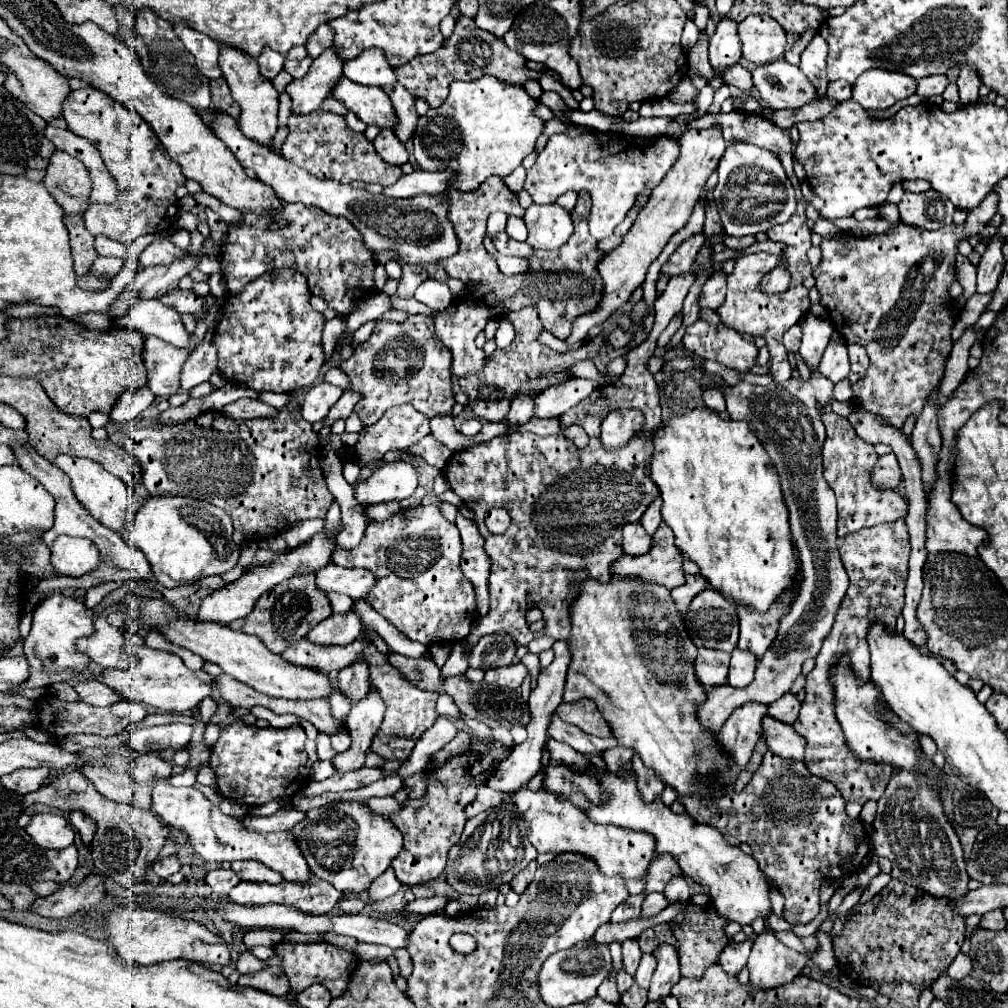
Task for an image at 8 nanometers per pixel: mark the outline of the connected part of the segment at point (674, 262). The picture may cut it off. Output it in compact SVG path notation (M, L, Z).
M698 234L698 236L692 236L688 238L686 242L680 244L680 248L670 256L670 260L662 266L660 274L666 274L666 276L678 276L678 274L684 274L692 268L692 262L696 260L696 254L698 250L702 248L704 244L704 236Z

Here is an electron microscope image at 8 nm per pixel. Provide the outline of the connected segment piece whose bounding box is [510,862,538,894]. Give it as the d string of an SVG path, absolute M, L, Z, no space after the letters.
M530 862L522 872L518 872L514 878L512 878L512 882L510 882L510 886L512 886L512 890L516 892L516 894L522 894L526 888L528 888L528 884L534 880L534 872L536 872L536 862Z

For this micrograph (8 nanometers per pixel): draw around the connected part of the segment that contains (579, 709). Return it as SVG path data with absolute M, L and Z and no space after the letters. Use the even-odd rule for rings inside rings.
M580 700L580 702L574 702L574 704L562 702L556 708L556 712L564 722L578 726L580 730L584 730L592 736L598 736L598 738L612 736L608 722L602 718L602 714L598 712L598 708L592 700Z

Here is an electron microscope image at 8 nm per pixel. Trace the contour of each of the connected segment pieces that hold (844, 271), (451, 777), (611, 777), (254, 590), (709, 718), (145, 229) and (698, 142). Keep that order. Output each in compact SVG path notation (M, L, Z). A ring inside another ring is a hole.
M990 192L984 202L968 212L968 220L962 226L942 226L938 230L914 228L908 224L900 224L886 234L870 234L870 236L846 236L840 232L830 240L822 240L822 262L814 268L812 276L816 278L816 288L820 292L820 302L828 310L828 316L834 324L834 330L840 332L844 342L860 344L866 348L870 366L862 380L852 384L854 400L866 412L880 416L884 424L892 428L902 428L908 416L918 416L928 402L928 396L938 388L944 376L944 364L952 350L952 328L958 322L958 312L952 306L950 286L956 280L956 244L964 236L974 236L984 230L984 224L996 214L996 194ZM910 270L918 270L924 274L926 288L920 294L908 294L908 274Z
M496 740L490 742L490 752L478 756L450 756L442 766L430 766L428 776L428 792L420 800L406 800L402 810L390 816L390 822L402 832L404 846L400 854L394 858L392 868L400 884L416 886L428 884L444 872L448 850L460 840L466 818L464 808L476 798L478 788L468 788L480 774L486 778L496 770L496 764L510 756L510 748L502 746Z
M594 768L588 774L596 774L600 778L600 786L604 792L610 794L610 798L604 804L592 804L586 800L582 794L572 794L564 796L578 808L586 810L592 822L596 824L618 824L622 828L632 828L632 830L642 830L648 832L656 838L656 852L670 852L676 860L678 866L686 876L690 876L696 884L708 886L710 894L710 904L712 908L726 920L738 922L740 926L752 924L756 918L768 920L772 916L772 904L770 904L770 890L774 888L772 882L764 878L760 872L756 860L752 856L746 856L740 848L730 846L724 836L708 826L708 824L694 824L694 820L684 812L684 814L674 814L668 806L662 804L662 800L654 802L644 802L636 790L636 774L598 774Z
M316 534L316 536L312 536L310 542L298 546L296 550L276 554L270 564L248 568L242 578L238 578L236 582L216 590L214 594L210 594L202 600L202 606L198 610L198 620L200 622L210 620L210 622L218 622L218 624L230 624L232 620L236 620L240 616L248 616L248 612L252 612L252 608L254 608L256 600L260 598L260 594L264 594L274 584L278 584L282 580L288 580L290 576L294 576L298 572L316 572L316 570L320 570L322 566L326 566L330 562L332 550L334 550L334 544L328 540L328 536L326 534Z
M812 372L808 382L800 382L800 388L788 390L774 390L774 384L770 386L754 386L746 382L740 382L738 386L720 384L720 392L726 398L726 410L730 418L748 422L750 430L764 444L764 450L768 452L780 476L780 488L790 512L792 542L796 544L800 564L804 570L802 572L804 586L800 588L800 594L796 596L790 612L780 620L778 636L764 654L764 658L760 660L752 684L748 688L738 690L724 684L708 692L708 700L698 708L698 720L712 732L718 732L728 720L728 716L740 704L748 700L772 704L790 690L796 676L800 674L804 660L818 656L824 638L832 630L836 612L840 608L840 600L848 590L848 574L836 548L838 538L836 498L832 488L826 484L822 476L822 446L826 434L824 424L820 420L822 410L818 410L816 404L820 402L822 406L826 406L830 402L832 412L844 418L850 416L854 404L836 402L832 398L832 388L834 384L820 372Z
M82 88L70 92L64 100L64 120L74 134L90 140L100 150L110 176L118 184L116 202L96 204L84 212L84 224L92 236L102 234L130 248L138 236L164 232L176 224L178 200L174 192L178 186L184 186L186 178L180 166L164 152L158 136L150 134L150 126L138 112L124 108L124 104L118 104L100 90Z
M720 128L688 130L688 132L684 132L684 136L680 136L678 142L680 142L680 158L670 168L670 172L664 176L664 180L656 186L656 190L652 190L650 200L638 212L638 218L636 218L634 226L628 230L628 234L624 236L624 242L620 244L620 248L614 248L600 260L598 272L604 280L602 302L600 302L598 310L576 318L572 336L566 340L569 345L584 340L592 326L608 320L624 302L630 300L632 292L644 282L650 264L660 256L666 242L688 222L688 218L694 212L694 206L704 190L708 176L716 170L720 156L724 154L724 150L728 146L726 140L722 138Z

